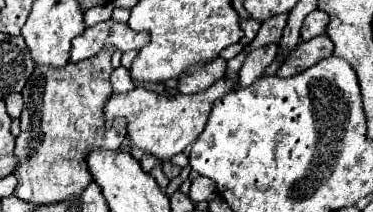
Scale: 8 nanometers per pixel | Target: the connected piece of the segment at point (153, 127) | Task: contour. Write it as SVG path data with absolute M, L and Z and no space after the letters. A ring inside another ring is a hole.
M223 77L217 83L213 83L209 89L197 95L181 95L181 93L159 95L147 89L133 89L123 95L111 95L111 99L105 105L105 119L107 119L107 125L111 125L115 117L125 117L131 143L143 151L149 151L157 159L167 161L173 155L181 153L187 145L191 145L201 135L215 99L223 97L225 93L231 93L237 85L239 85L239 79Z

